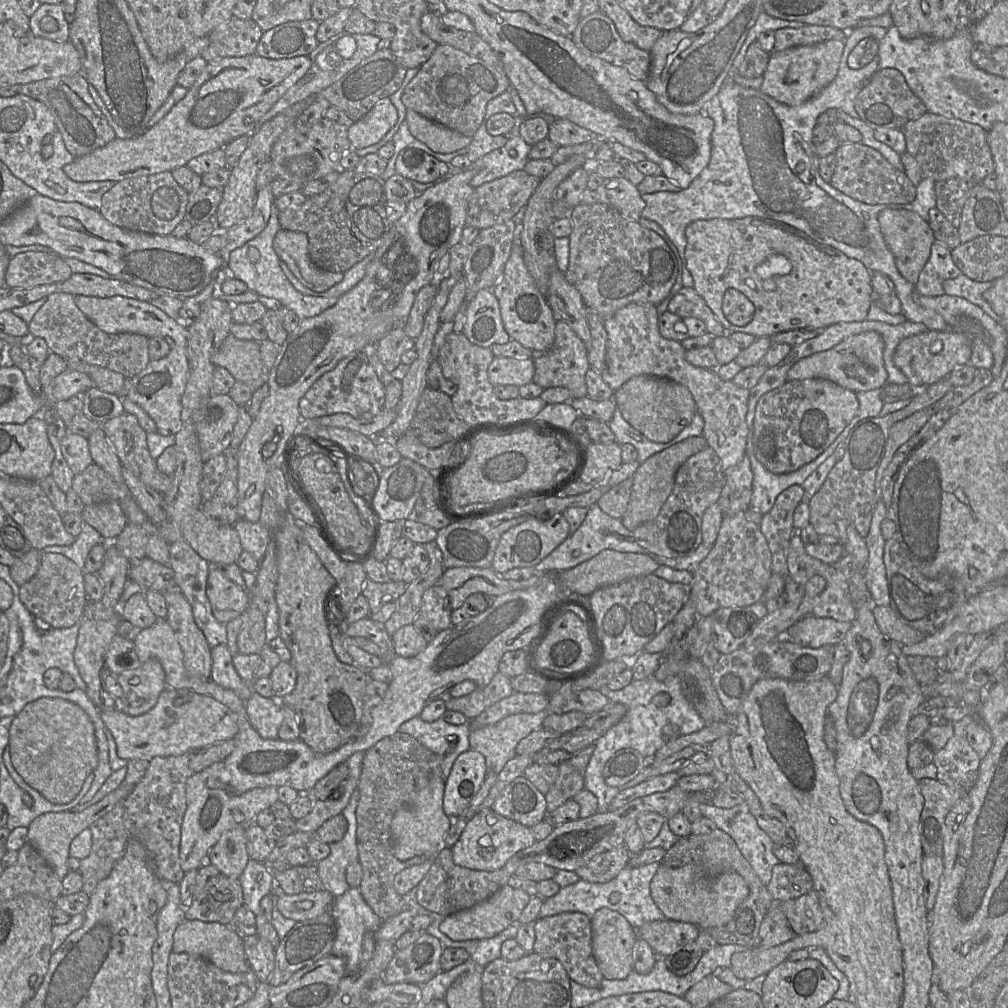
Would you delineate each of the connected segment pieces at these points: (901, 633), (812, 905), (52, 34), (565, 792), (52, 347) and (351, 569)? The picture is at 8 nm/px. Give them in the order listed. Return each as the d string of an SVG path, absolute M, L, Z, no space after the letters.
M872 605L872 613L881 633L901 645L921 642L926 634L904 624L890 607Z
M814 890L799 898L778 904L795 935L816 932L821 928L823 913L819 905L818 895Z
M41 4L29 20L33 35L55 42L69 40L70 24L64 17L63 4Z
M569 761L560 763L558 769L557 779L545 795L548 815L582 791L585 785L584 776Z
M61 291L46 297L29 323L29 332L35 337L43 338L50 352L64 359L77 358L121 373L126 378L138 375L151 361L148 337L135 333L109 334L102 331L77 307L73 295Z
M302 525L302 533L307 544L317 554L323 565L335 579L335 586L329 594L331 597L329 597L328 602L328 620L332 626L330 629L332 648L341 662L348 665L356 665L353 658L345 649L345 638L349 626L347 615L353 602L362 594L363 586L368 579L364 566L358 562L344 562L329 548L314 525Z

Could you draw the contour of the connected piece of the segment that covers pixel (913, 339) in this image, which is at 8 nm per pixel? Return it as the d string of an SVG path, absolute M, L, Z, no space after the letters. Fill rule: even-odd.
M961 317L956 329L927 330L903 339L896 347L893 362L907 377L913 389L925 388L947 378L952 371L970 362L973 339L988 340L988 335L974 319Z

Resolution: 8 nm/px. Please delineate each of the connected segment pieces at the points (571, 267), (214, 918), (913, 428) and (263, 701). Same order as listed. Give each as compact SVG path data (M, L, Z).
M601 202L580 203L572 208L567 217L571 220L572 231L568 237L566 280L579 291L586 307L594 310L602 320L612 317L617 310L630 303L649 302L657 306L670 294L677 279L679 263L665 240L656 232L624 218L616 209Z
M205 862L198 869L192 903L184 918L185 921L199 920L228 926L243 904L240 879L225 876L215 866Z
M932 407L924 408L913 413L909 417L896 422L890 428L885 452L876 474L875 485L877 501L881 499L881 481L883 479L884 472L891 462L895 452L901 445L906 443L910 438L912 438L922 429L922 427L930 419L932 413Z
M253 691L245 702L246 714L252 727L264 739L278 739L278 729L284 709L275 698L265 698Z

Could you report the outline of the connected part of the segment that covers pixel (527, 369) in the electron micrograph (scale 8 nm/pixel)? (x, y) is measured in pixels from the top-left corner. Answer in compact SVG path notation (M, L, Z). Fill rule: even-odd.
M494 357L488 367L488 378L495 387L498 385L524 386L533 381L535 373L534 359Z

